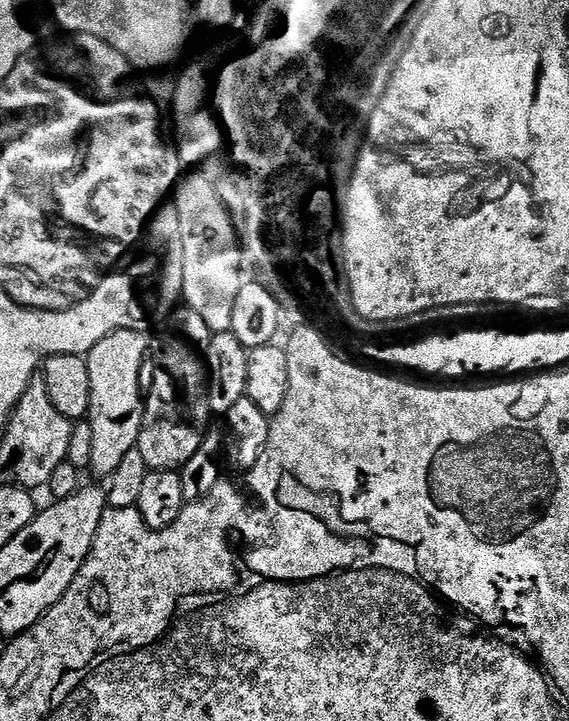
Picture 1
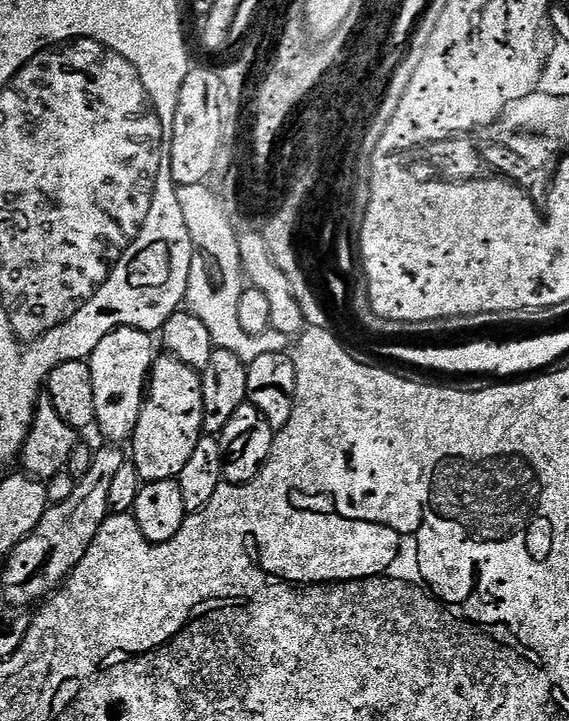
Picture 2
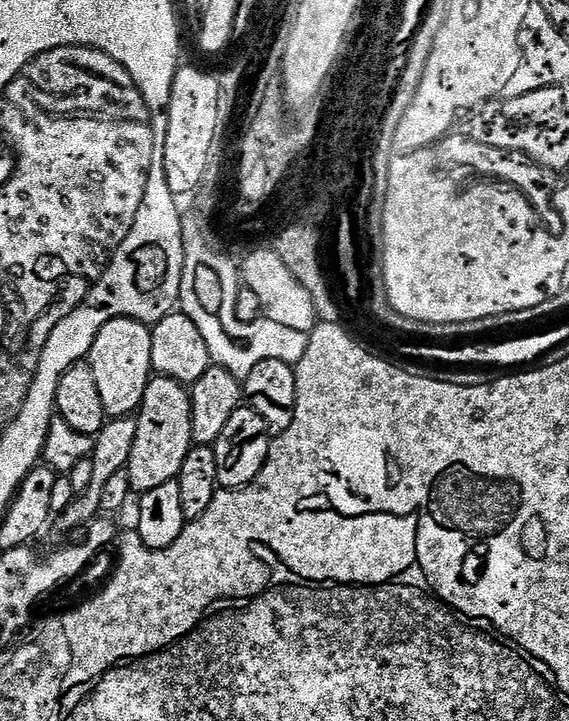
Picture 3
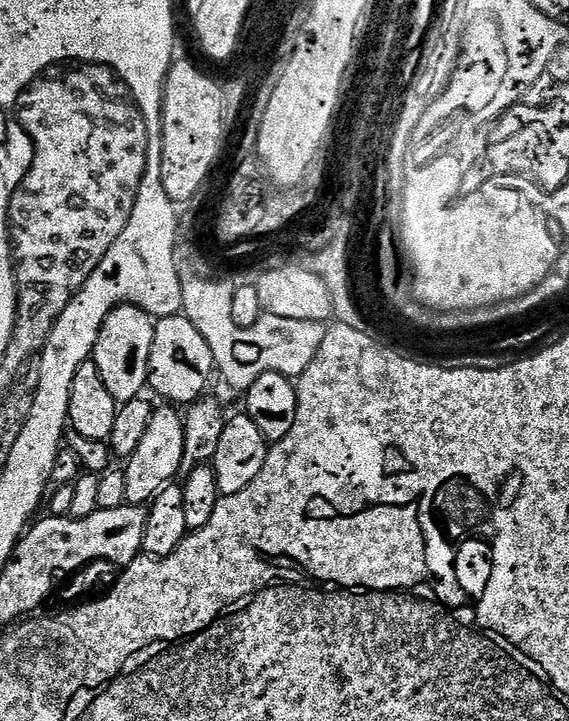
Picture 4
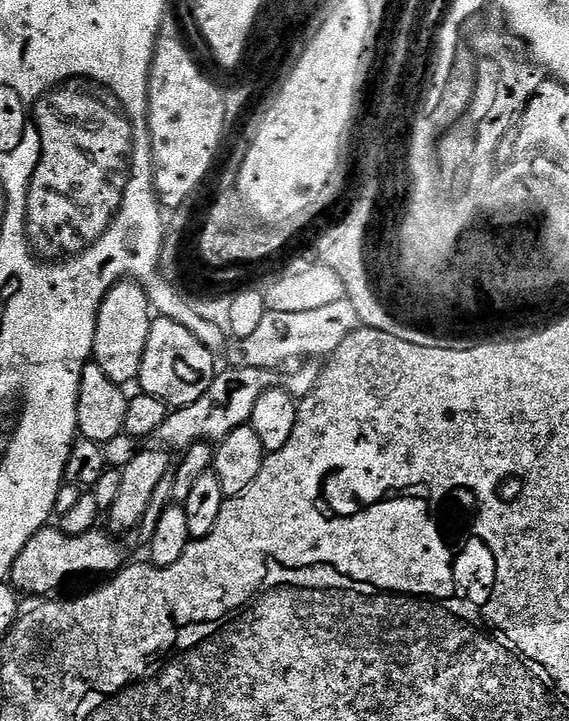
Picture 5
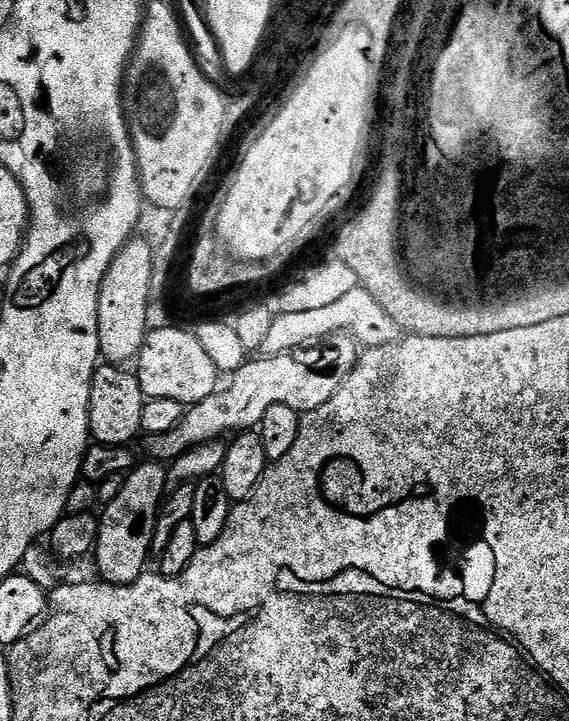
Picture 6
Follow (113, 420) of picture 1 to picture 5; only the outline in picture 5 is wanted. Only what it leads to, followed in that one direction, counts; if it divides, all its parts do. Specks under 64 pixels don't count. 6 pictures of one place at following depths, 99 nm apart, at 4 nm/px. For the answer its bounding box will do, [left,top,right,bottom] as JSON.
[92,278,153,386]

